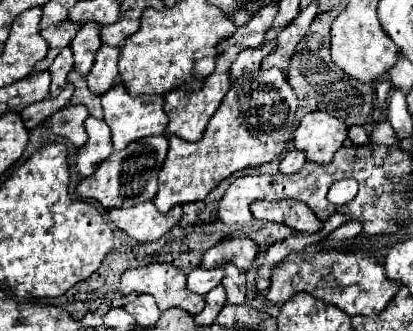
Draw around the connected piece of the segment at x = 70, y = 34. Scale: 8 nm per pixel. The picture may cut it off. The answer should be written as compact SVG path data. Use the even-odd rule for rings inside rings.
M63 21L63 23L57 23L53 27L47 27L41 31L43 39L49 43L49 53L43 61L39 61L35 65L35 71L47 71L53 63L53 59L61 53L63 47L67 47L71 43L71 39L77 35L77 31L81 29L81 23L75 23L75 21Z

